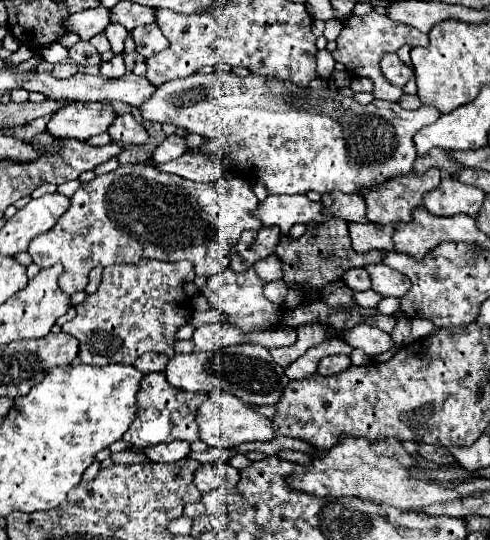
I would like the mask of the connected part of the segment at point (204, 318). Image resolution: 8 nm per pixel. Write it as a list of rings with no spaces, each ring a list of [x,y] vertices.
[[[209,309],[209,311],[195,311],[189,319],[189,323],[193,327],[203,327],[203,325],[211,325],[211,323],[217,323],[217,321],[223,321],[223,313],[217,311],[217,309]]]

